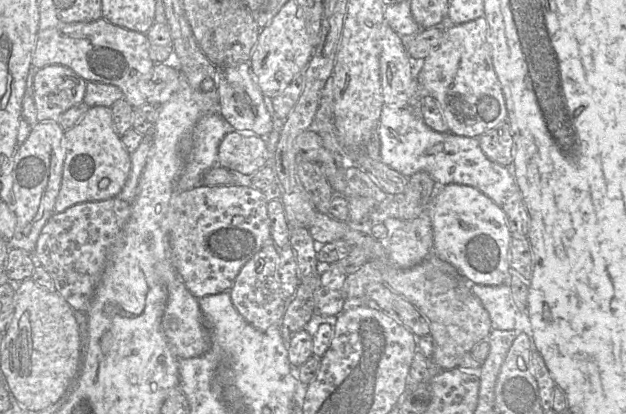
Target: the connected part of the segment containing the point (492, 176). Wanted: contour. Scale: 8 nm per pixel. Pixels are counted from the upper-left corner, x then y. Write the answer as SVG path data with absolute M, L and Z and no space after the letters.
M384 104L378 134L381 161L404 176L410 177L418 171L427 171L438 186L451 183L469 185L501 207L507 195L517 187L512 167L502 166L488 159L480 148L479 138L436 132L408 107Z

